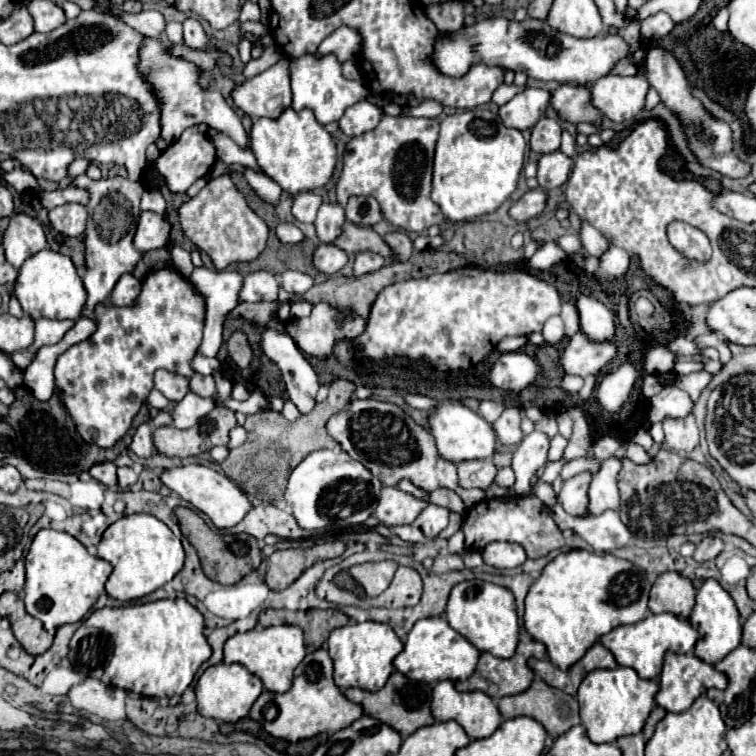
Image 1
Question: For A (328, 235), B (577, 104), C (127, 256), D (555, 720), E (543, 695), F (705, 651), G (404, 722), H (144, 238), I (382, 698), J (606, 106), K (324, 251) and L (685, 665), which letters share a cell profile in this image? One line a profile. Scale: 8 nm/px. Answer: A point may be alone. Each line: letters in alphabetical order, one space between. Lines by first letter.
A
B
C
D E
F
G I
H
J
K
L

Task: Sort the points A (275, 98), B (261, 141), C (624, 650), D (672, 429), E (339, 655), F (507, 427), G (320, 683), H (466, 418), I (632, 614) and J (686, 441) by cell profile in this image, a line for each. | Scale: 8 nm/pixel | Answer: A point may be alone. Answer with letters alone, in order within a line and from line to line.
A
B
C
D J
E
F
G
H
I

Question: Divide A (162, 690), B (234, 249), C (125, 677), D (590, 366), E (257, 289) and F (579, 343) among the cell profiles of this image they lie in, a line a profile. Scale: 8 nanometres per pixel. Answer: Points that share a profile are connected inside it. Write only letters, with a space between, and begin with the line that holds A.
A C
B
D F
E

